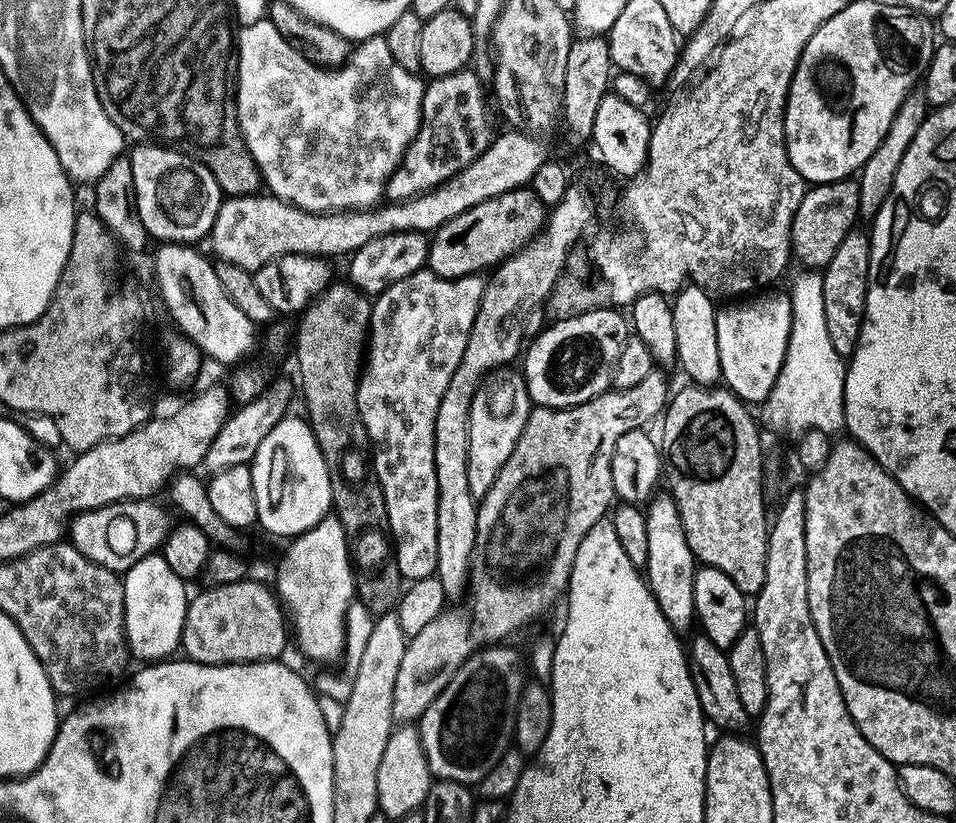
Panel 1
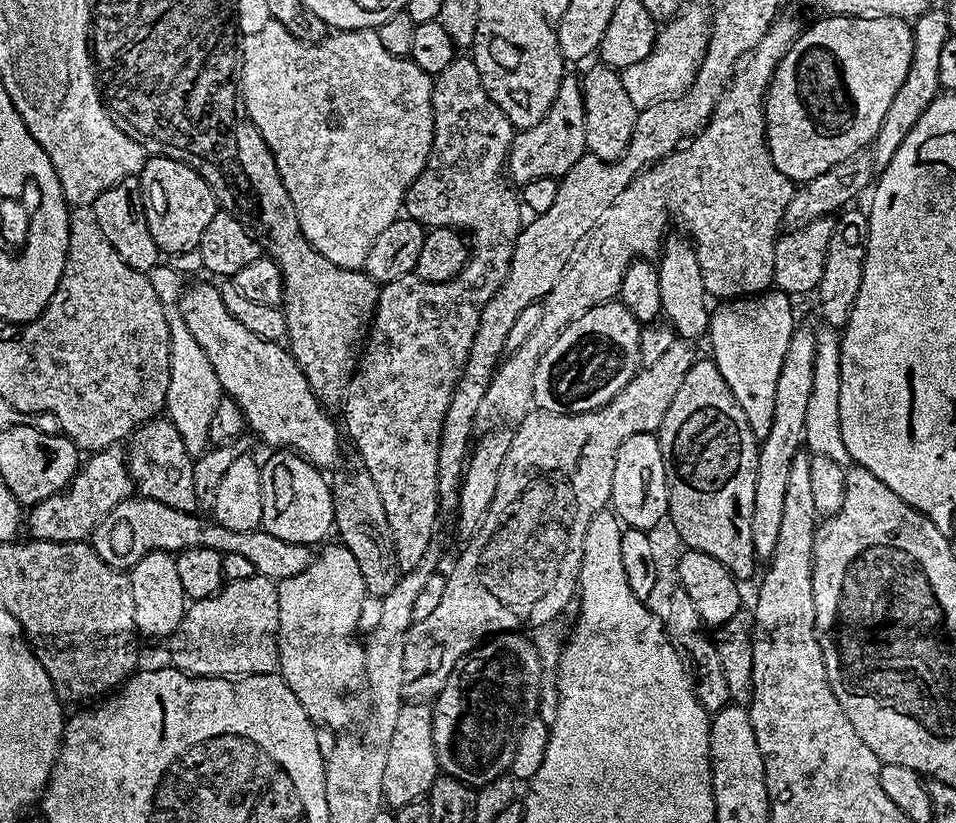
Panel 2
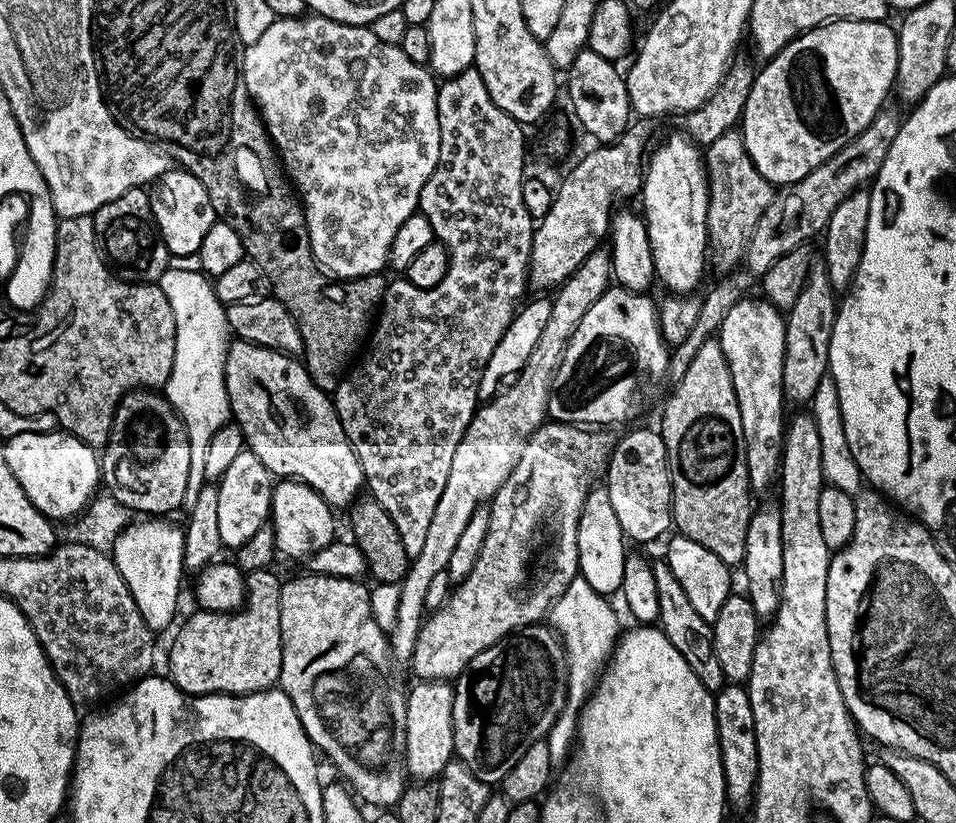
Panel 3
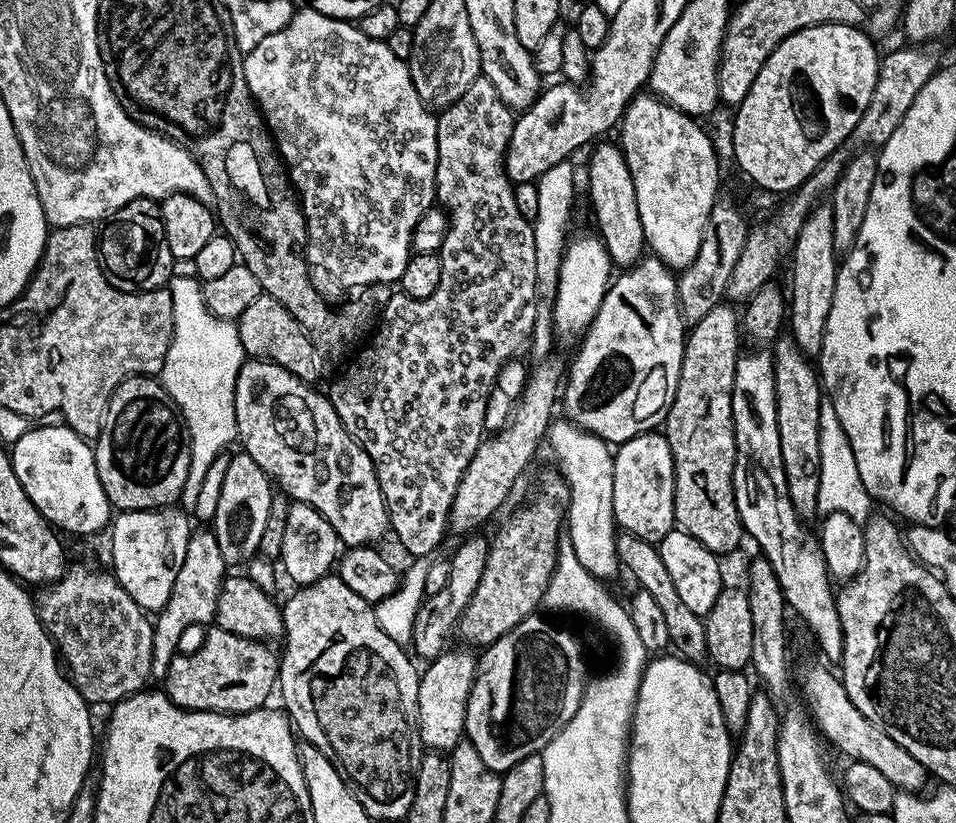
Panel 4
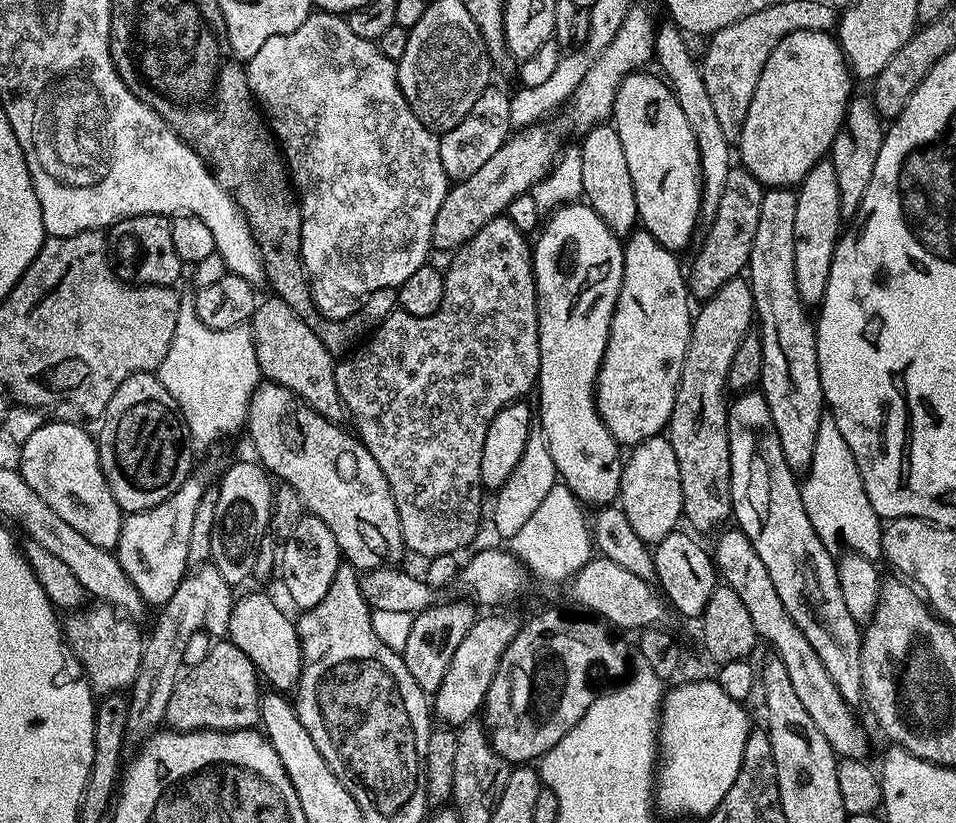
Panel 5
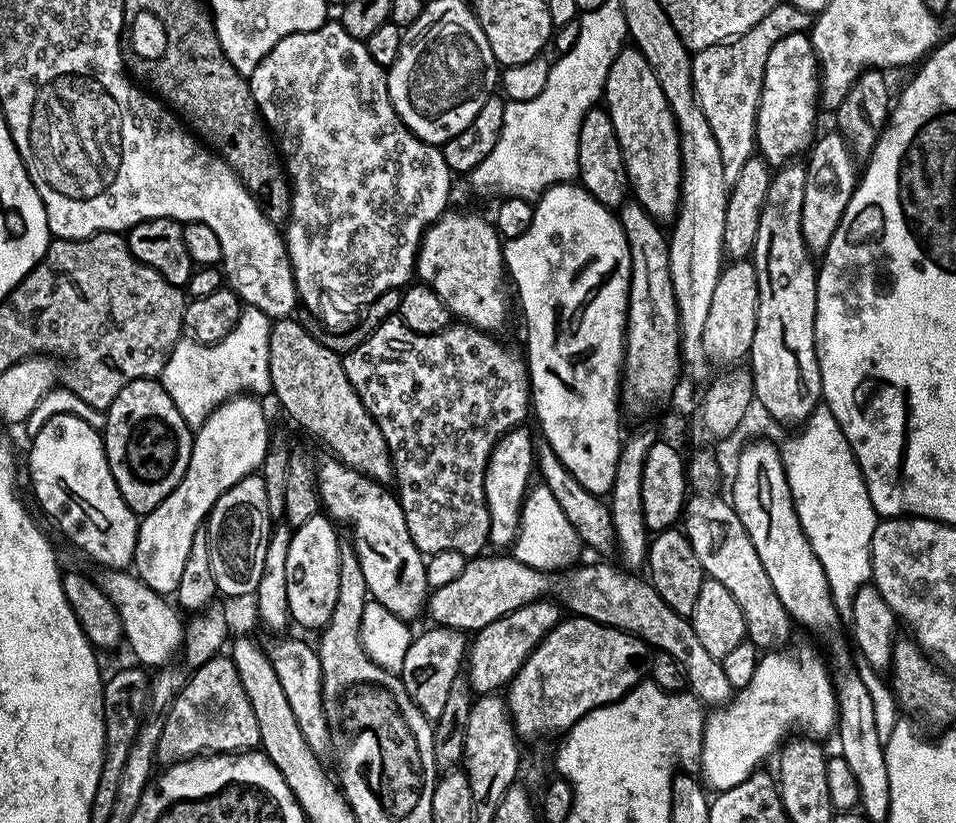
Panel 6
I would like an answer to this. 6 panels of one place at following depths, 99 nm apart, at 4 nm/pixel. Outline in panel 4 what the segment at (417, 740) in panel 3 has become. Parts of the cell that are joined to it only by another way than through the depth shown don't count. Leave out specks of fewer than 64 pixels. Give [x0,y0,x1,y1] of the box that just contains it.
[418,647,477,754]

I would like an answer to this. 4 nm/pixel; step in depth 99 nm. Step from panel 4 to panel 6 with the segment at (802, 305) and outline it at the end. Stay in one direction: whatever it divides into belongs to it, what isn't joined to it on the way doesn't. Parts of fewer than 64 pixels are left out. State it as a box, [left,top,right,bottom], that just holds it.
[802,130,858,254]

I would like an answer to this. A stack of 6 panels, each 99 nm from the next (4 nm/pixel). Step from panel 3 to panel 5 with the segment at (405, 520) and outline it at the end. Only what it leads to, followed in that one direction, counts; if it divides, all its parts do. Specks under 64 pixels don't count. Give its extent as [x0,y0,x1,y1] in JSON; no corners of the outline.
[336,86,540,558]

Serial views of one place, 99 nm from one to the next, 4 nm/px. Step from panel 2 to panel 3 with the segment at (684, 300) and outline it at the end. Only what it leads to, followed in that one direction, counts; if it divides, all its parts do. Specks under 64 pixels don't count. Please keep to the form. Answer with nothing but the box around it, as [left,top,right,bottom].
[642,135,709,294]

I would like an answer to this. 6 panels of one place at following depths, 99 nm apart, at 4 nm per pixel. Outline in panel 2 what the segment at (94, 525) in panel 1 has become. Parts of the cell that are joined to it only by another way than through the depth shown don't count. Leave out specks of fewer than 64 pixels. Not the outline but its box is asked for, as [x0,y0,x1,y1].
[90,498,314,582]

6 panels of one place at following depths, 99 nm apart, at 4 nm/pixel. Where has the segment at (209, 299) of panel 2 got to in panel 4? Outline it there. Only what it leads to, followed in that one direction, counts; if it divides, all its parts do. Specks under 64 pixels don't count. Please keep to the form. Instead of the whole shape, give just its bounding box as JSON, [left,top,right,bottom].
[234,359,390,545]

